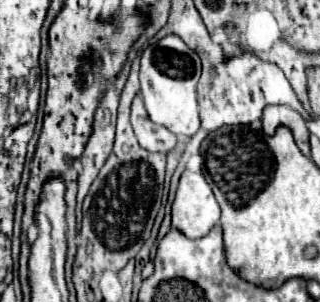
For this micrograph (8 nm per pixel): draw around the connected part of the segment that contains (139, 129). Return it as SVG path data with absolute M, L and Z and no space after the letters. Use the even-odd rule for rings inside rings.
M139 93L131 101L131 125L139 145L147 151L171 151L177 143L177 137L169 129L165 129L163 125L151 123Z

